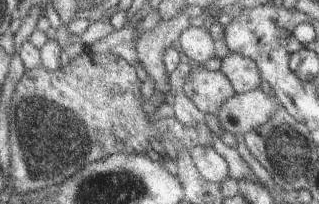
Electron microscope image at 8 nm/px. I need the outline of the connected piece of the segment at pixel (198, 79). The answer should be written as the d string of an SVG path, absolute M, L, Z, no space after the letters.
M202 67L195 68L185 77L183 90L200 111L215 116L224 102L237 94L231 80L221 69L208 71Z

